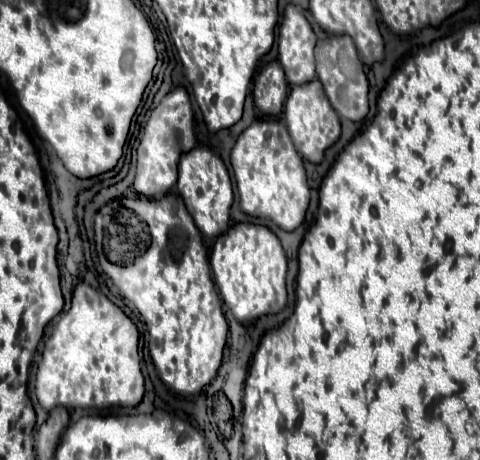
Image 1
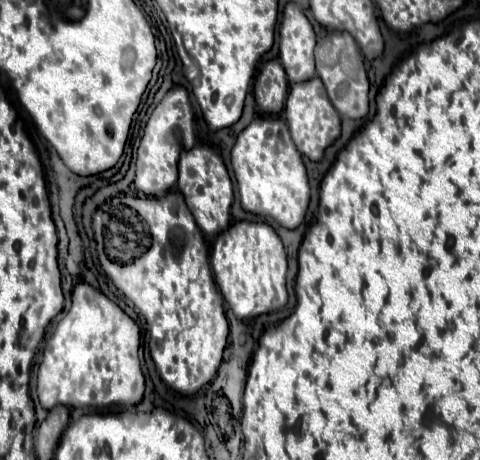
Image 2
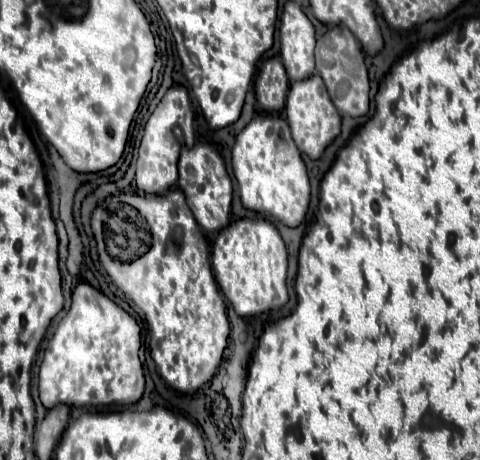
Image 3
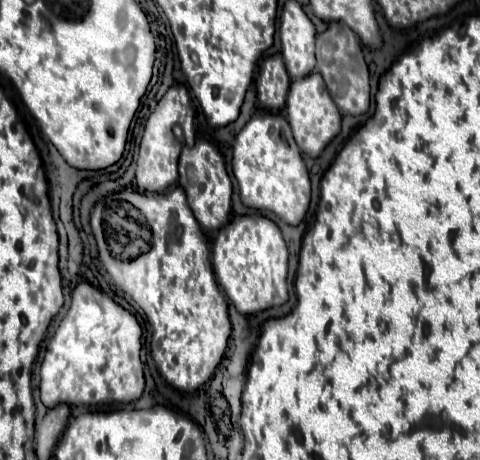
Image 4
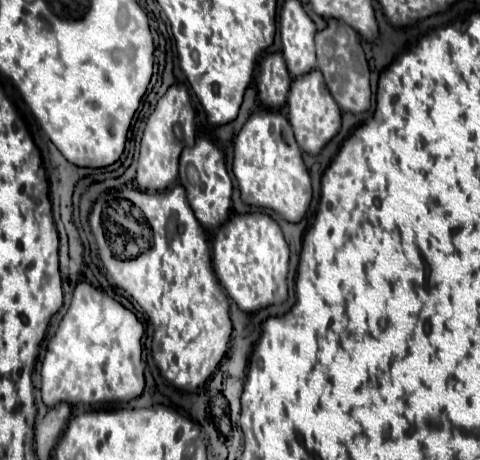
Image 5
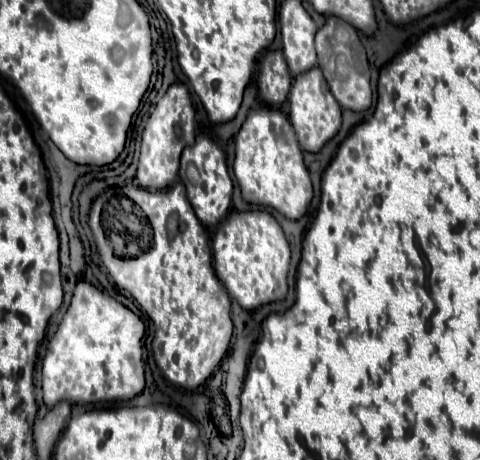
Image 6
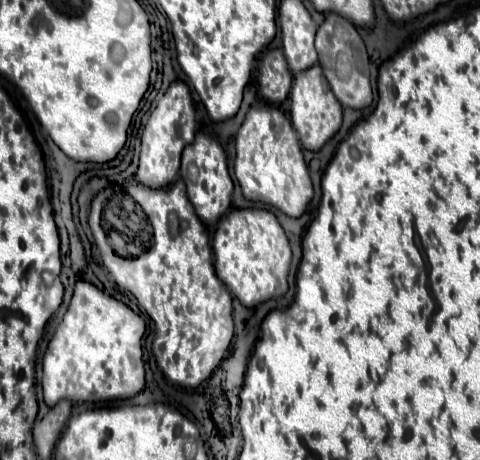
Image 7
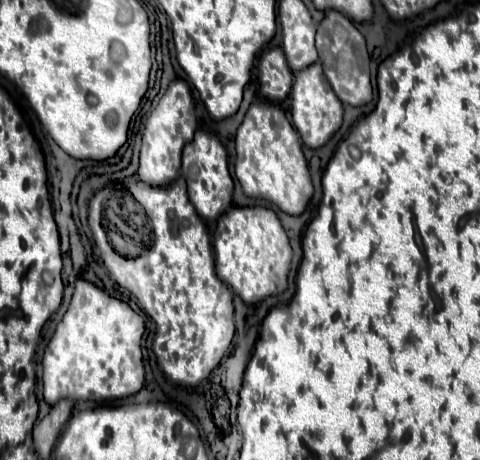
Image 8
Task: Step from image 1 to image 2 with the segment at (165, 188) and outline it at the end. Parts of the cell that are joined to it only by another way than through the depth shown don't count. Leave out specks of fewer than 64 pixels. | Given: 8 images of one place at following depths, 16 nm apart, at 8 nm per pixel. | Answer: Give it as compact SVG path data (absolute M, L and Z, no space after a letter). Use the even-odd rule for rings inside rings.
M176 86L172 88L162 102L154 108L150 114L150 120L146 122L144 136L138 146L138 160L136 160L136 178L134 178L134 188L136 192L144 196L164 196L176 186L178 180L178 160L180 152L188 150L196 144L194 138L194 112L190 106L190 98L186 88Z

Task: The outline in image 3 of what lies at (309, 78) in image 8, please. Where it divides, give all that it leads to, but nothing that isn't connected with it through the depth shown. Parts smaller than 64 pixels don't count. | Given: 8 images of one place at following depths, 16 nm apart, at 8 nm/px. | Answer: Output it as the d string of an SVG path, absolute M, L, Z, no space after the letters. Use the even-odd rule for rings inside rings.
M312 76L312 80L300 80L300 84L290 86L286 100L286 122L298 150L312 160L318 160L324 148L340 134L340 114L336 112L332 100L328 100L328 92L324 92L324 82L320 76Z

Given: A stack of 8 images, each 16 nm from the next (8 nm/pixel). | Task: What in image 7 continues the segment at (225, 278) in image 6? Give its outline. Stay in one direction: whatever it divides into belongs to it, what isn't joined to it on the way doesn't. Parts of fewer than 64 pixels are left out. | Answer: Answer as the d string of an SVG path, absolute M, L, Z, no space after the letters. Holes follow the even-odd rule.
M230 210L212 234L216 276L226 284L228 292L246 308L254 308L266 300L286 294L286 276L290 266L290 244L276 216L268 210Z

